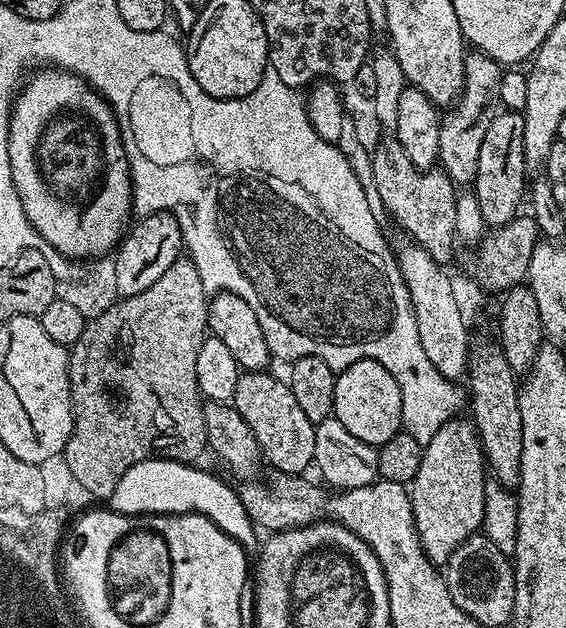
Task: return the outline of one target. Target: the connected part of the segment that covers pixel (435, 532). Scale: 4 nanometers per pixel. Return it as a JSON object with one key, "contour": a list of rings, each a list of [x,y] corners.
{"contour":[[[458,416],[451,419],[421,451],[419,472],[415,472],[411,483],[413,515],[430,562],[443,564],[463,544],[482,529],[485,522],[485,483],[487,463],[481,448],[481,437],[472,421]]]}

